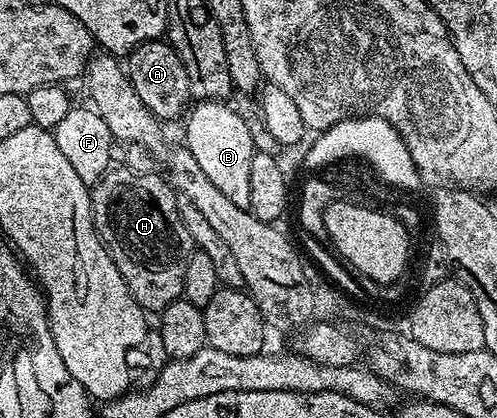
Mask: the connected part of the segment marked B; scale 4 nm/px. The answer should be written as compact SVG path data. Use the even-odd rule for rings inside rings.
M198 101L196 105L184 119L183 145L191 152L191 156L195 156L215 188L219 188L219 192L223 192L223 196L228 196L239 208L247 210L251 204L251 160L255 153L247 124L242 115L225 106L229 104L224 101Z

